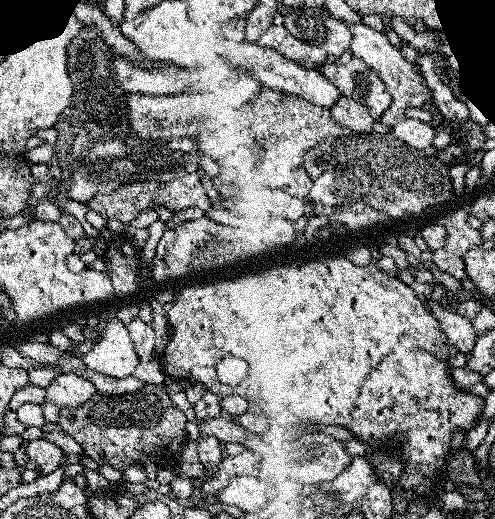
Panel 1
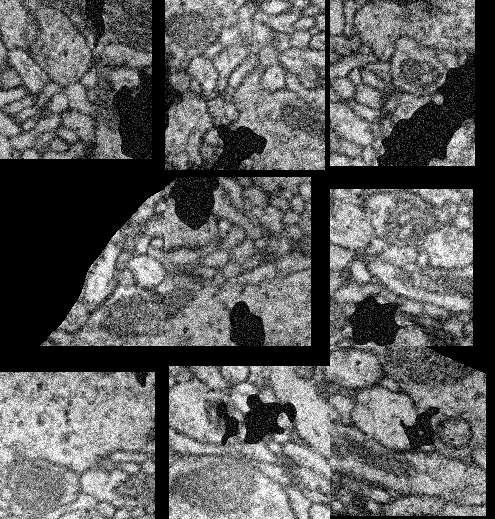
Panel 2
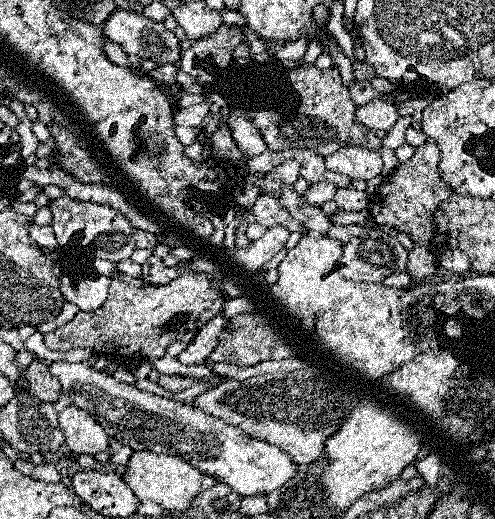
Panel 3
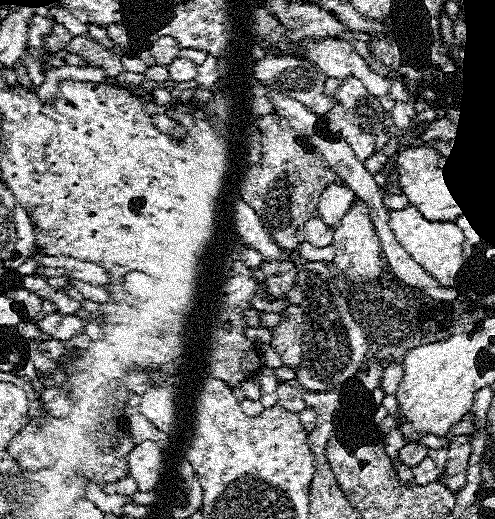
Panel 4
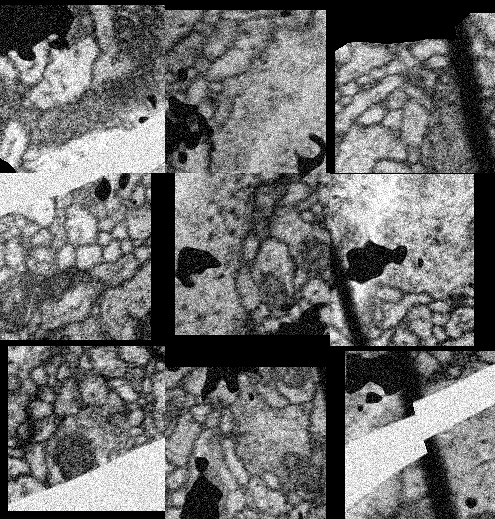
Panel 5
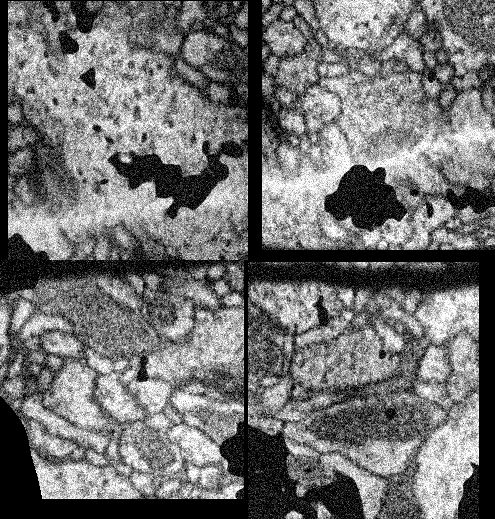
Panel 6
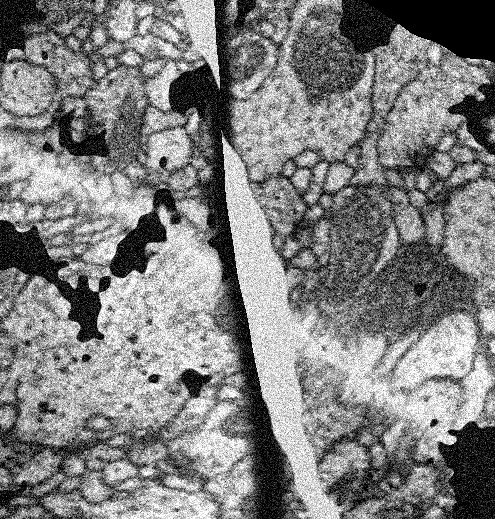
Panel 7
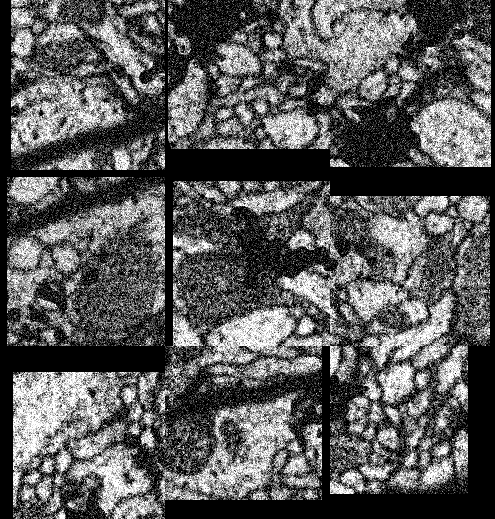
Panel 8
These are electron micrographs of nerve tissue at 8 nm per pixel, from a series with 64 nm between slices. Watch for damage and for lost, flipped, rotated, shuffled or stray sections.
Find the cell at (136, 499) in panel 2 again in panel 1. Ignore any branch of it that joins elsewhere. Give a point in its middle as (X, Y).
(313, 458)

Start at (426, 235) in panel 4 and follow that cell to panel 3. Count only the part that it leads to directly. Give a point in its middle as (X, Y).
(172, 484)

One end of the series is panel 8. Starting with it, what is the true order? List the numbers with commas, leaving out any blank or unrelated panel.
8, 7, 4, 1, 5, 6, 3, 2

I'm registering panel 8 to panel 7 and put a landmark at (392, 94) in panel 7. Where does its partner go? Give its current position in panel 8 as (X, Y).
(359, 4)

